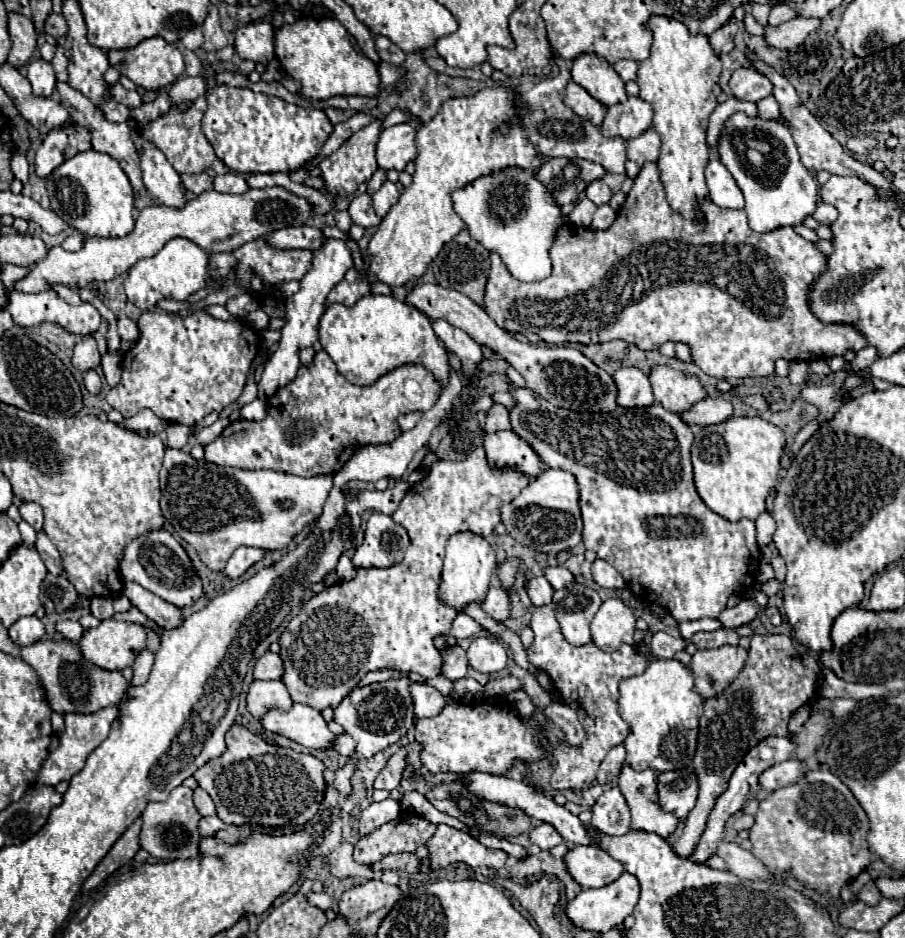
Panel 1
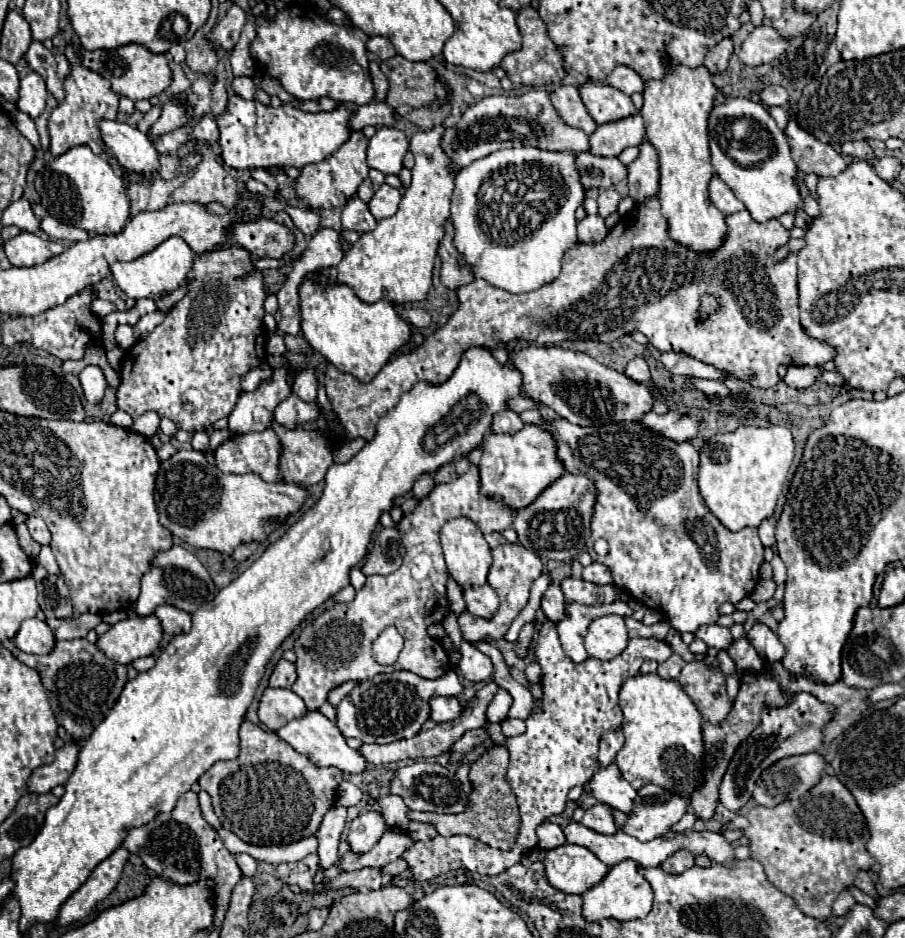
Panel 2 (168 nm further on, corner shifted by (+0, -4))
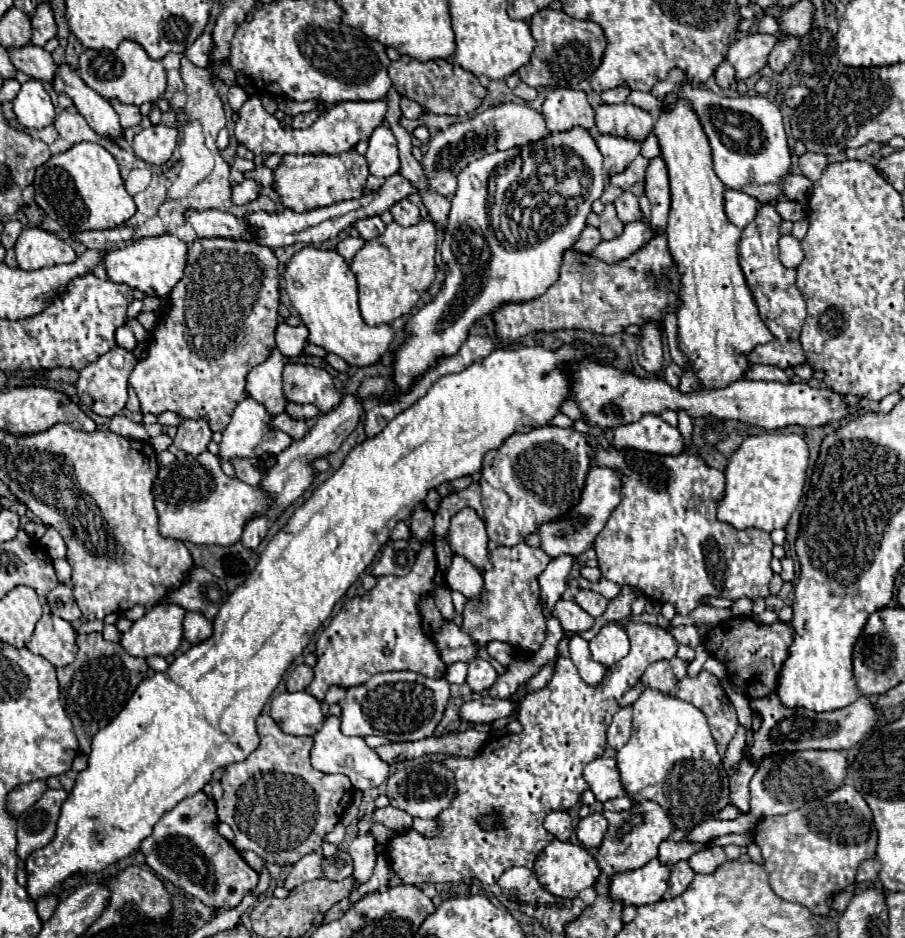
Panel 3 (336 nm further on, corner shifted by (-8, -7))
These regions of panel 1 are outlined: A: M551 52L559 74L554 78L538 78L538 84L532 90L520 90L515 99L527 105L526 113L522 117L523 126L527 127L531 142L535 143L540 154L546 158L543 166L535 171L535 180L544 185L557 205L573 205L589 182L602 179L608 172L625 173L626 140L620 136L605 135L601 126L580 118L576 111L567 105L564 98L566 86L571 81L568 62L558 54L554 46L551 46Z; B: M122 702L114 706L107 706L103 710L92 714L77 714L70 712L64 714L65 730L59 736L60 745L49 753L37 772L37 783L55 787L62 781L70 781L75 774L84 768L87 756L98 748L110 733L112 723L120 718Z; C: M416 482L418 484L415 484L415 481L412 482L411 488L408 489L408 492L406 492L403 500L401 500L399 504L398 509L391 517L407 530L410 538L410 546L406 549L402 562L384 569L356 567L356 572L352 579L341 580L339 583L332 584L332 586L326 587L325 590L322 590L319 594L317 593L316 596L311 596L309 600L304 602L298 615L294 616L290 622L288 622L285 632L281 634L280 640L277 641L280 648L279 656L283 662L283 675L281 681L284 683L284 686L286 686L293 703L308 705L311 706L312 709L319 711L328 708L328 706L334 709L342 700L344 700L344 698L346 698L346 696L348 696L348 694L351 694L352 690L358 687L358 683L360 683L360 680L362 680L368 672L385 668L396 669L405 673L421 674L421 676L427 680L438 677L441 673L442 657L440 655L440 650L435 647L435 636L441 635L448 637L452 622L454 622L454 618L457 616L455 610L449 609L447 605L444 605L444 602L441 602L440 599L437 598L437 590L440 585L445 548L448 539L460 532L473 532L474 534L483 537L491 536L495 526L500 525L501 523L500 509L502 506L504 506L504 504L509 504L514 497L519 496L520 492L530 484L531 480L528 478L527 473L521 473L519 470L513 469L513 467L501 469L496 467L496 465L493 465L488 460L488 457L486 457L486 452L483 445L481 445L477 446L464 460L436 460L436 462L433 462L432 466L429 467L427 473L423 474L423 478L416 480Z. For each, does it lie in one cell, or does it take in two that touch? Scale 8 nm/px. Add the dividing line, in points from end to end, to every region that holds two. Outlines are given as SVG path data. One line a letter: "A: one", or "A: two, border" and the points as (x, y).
A: two, border (546, 158), (554, 156), (581, 157), (585, 160), (594, 161), (607, 172)
B: one
C: one

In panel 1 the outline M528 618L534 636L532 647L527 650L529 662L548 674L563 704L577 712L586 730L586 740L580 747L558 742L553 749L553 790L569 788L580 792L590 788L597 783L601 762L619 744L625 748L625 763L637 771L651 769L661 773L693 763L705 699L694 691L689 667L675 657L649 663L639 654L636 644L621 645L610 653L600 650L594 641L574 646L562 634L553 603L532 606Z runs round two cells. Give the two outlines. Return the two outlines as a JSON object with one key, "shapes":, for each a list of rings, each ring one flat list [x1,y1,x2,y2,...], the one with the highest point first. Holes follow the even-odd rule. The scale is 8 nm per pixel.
{"shapes":[[[553,603,544,606,532,606,528,613,529,626,534,641,527,650,528,660,535,668,544,670,552,679,563,704,575,710,580,723,586,730,586,740,580,747,558,742,553,749,555,769,550,780,553,790,570,789,576,792,590,788,597,783,597,772,604,758,614,746,626,741,629,726,620,717,620,683,626,678,642,674,649,662,637,651,637,645,624,644,614,652,600,650,594,641,574,646,564,638,560,623,555,618]],[[675,657,650,661,642,674,620,683,620,717,629,726,629,734,623,743,625,763,637,771,651,769,658,773,693,763,705,702,694,691,694,684,689,667]]]}

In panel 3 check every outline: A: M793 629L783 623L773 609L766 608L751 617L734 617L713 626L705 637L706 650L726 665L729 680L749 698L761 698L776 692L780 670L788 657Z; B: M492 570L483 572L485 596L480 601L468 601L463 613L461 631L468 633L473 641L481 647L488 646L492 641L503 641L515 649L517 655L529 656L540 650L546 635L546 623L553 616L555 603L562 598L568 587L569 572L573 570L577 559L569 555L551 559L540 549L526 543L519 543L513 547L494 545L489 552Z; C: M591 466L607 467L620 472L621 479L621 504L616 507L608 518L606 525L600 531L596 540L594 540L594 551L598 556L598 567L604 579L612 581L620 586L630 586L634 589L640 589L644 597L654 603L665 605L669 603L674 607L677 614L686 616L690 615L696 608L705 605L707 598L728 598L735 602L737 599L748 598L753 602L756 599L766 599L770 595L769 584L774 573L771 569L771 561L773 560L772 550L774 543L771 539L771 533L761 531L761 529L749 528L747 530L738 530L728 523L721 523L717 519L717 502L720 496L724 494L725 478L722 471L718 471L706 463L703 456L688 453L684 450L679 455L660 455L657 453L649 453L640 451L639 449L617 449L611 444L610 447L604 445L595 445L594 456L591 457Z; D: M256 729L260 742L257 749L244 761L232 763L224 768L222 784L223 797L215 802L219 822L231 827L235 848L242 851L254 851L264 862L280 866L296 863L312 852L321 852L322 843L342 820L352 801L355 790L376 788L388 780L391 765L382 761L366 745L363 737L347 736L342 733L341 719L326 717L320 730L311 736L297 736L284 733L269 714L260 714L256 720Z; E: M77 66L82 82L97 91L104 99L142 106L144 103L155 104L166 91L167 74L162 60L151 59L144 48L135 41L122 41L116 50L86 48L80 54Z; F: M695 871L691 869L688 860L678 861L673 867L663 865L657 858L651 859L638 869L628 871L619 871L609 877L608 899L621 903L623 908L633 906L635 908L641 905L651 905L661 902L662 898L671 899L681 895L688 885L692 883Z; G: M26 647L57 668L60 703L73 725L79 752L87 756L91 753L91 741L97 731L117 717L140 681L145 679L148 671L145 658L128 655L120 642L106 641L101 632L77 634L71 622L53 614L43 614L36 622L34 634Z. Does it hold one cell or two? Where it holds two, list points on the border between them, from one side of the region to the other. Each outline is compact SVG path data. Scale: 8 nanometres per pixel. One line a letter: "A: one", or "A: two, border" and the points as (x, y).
A: two, border (751, 617), (753, 620), (767, 625), (779, 620)
B: two, border (551, 559), (537, 577), (539, 584), (538, 600), (542, 614), (547, 619)
C: one
D: two, border (311, 735), (310, 763), (323, 772), (343, 774), (355, 789)
E: one
F: two, border (671, 867), (667, 882), (663, 897)
G: two, border (77, 634), (74, 637), (76, 645), (75, 657), (68, 664), (57, 668)

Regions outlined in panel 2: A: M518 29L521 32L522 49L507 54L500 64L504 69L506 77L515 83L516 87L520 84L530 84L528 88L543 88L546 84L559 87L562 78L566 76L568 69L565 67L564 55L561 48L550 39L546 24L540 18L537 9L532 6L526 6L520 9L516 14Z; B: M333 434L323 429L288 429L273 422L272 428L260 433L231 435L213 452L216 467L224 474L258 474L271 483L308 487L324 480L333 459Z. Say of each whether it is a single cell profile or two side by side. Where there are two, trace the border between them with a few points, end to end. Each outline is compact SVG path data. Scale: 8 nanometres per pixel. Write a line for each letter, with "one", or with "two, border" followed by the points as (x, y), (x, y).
A: one
B: two, border (272, 427), (279, 439), (278, 468), (281, 481)

